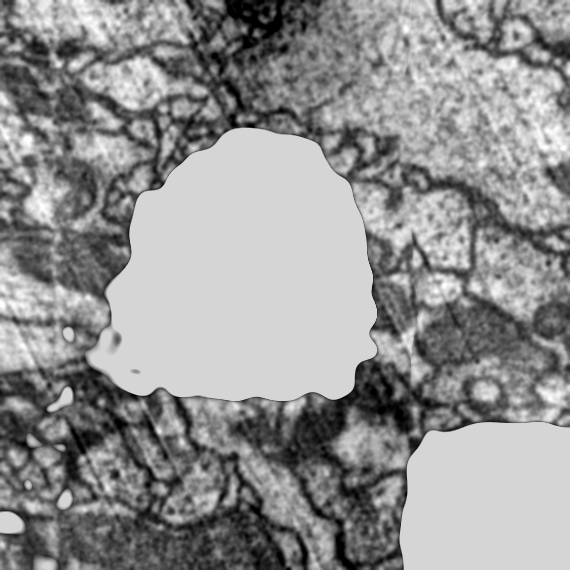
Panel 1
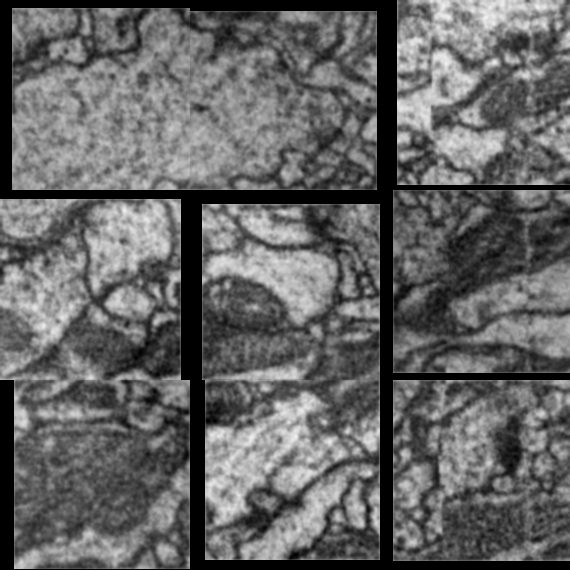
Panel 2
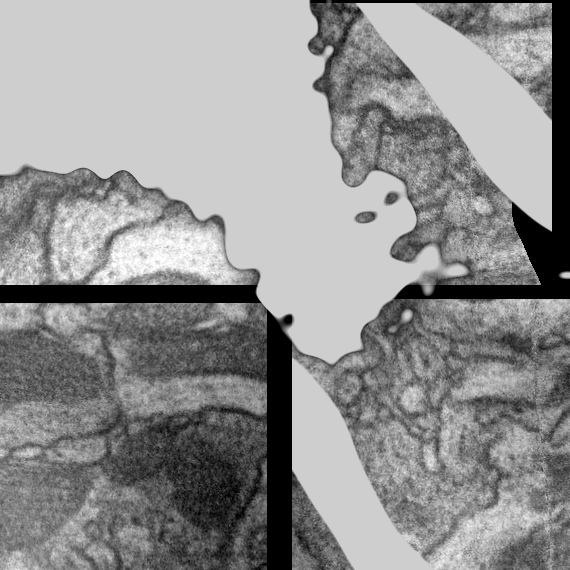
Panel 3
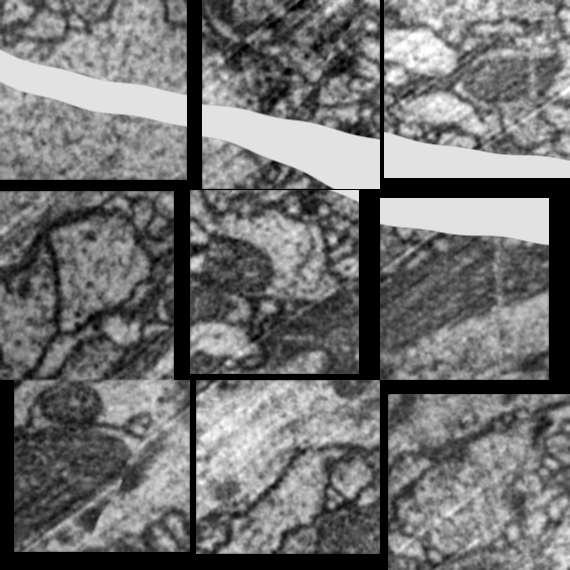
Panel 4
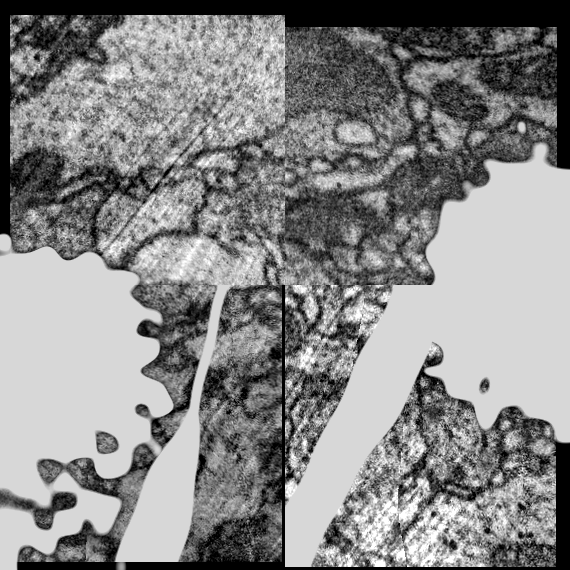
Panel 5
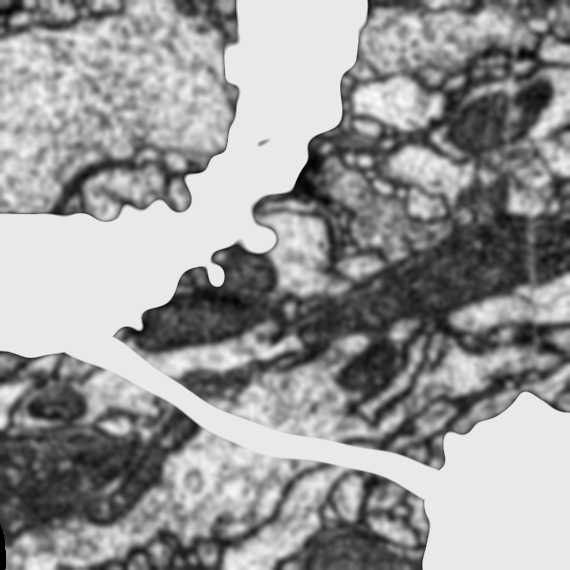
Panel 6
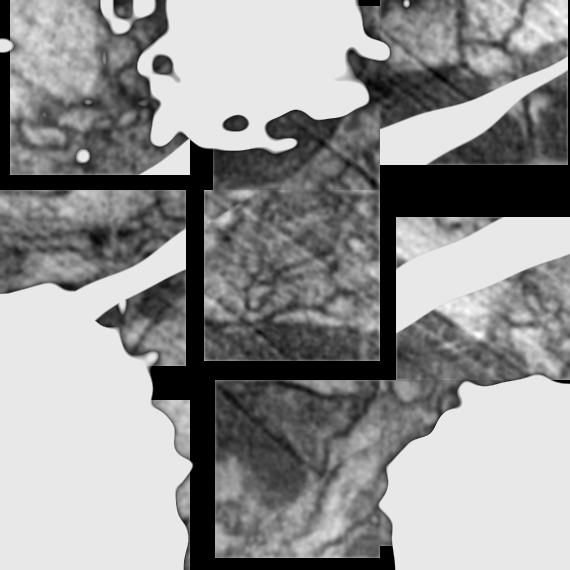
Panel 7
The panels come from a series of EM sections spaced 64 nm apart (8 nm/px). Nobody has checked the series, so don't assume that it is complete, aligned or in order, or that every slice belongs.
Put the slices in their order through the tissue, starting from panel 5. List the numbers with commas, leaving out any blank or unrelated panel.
5, 3, 7, 1, 2, 6, 4

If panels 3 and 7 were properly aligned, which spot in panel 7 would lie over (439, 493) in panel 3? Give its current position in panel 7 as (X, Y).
(386, 413)

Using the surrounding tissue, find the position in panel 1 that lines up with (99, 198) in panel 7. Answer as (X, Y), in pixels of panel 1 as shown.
(67, 10)

